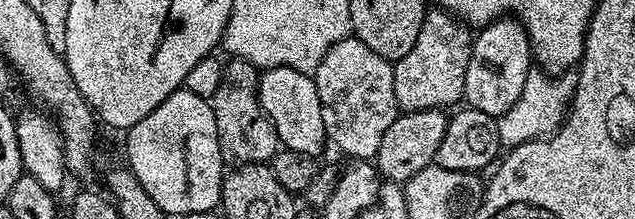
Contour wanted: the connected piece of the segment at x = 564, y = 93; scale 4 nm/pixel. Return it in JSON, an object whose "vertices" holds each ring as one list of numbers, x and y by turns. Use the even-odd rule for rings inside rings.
{"vertices":[[540,67,529,70,518,101,507,110,506,114,496,120,501,146,511,149,552,135,564,122,568,106,577,89,579,75,577,68,569,68,557,75,548,74]]}

